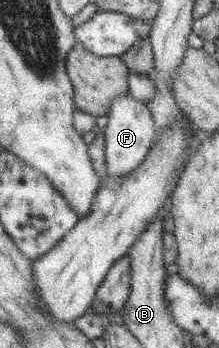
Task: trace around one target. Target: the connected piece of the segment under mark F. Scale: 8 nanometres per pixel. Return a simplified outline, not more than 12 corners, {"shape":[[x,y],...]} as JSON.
{"shape":[[111,101],[102,131],[106,173],[120,178],[156,137],[148,105]]}

